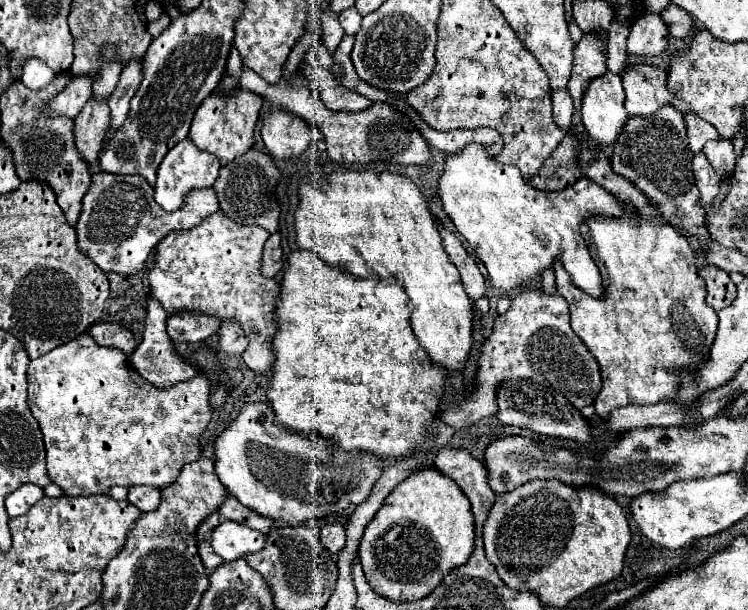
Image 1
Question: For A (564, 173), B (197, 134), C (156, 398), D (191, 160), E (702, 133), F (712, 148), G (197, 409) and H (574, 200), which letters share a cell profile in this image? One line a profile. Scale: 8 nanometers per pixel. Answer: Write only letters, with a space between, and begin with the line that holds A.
A
B
C G
D
E
F
H

